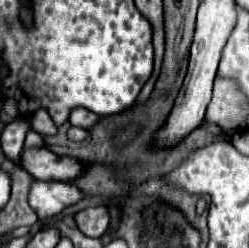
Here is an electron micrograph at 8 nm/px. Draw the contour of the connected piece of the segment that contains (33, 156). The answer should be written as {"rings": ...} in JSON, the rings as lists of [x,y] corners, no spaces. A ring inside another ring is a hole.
{"rings":[[[24,148],[20,156],[20,166],[28,170],[38,180],[74,180],[82,172],[82,164],[76,158],[60,160],[48,148]]]}

